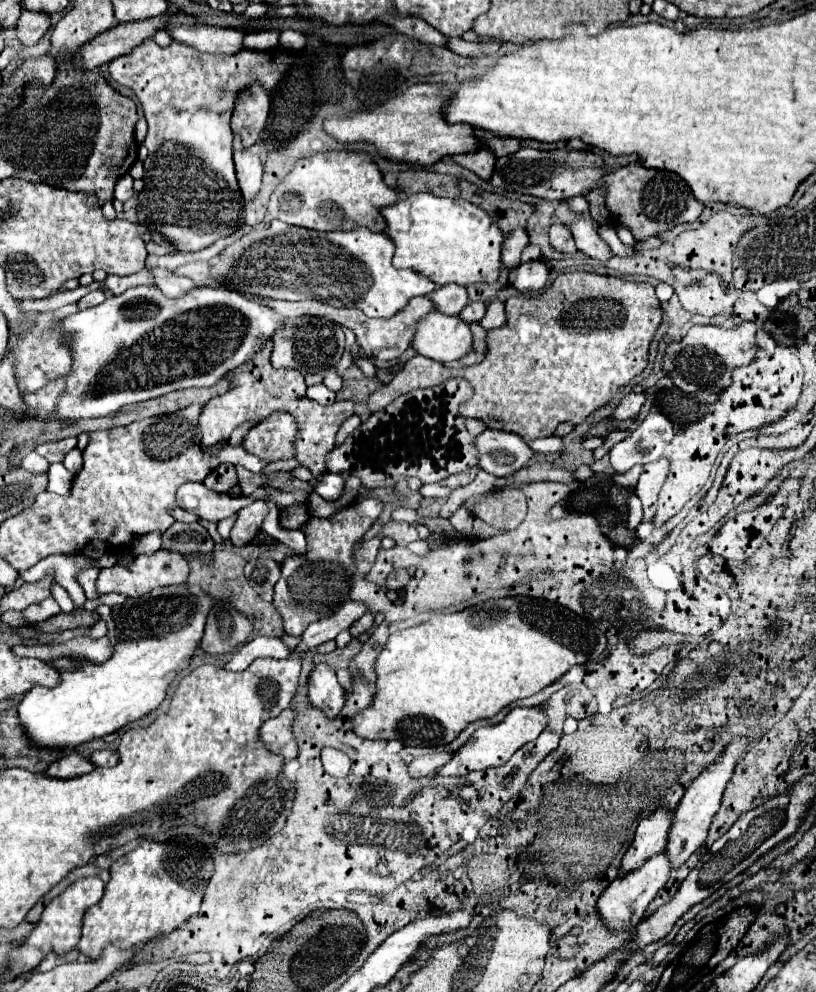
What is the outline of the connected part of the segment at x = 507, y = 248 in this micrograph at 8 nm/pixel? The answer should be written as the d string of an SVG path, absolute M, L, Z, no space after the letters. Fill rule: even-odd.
M514 230L502 246L502 262L508 270L514 270L520 264L520 254L528 246L528 234L526 230Z

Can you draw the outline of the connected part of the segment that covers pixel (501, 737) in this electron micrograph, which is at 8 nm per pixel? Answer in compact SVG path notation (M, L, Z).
M528 706L528 708L514 708L504 722L496 724L496 726L484 726L478 728L472 738L454 754L454 758L444 764L444 768L436 770L436 774L440 776L466 776L474 770L486 770L492 766L502 766L510 760L510 756L522 748L524 744L536 740L540 736L540 732L548 726L548 716L544 714L544 710L540 706Z

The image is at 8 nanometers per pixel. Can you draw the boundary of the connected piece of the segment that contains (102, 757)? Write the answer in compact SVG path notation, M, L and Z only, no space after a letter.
M98 750L90 756L94 766L116 766L118 764L118 752L116 750Z

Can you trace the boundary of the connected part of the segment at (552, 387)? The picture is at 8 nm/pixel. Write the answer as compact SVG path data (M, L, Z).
M566 272L538 296L514 296L506 300L506 324L488 330L488 354L480 364L466 368L446 368L426 356L414 356L394 376L394 380L370 394L370 410L376 412L396 400L400 394L416 388L442 384L452 376L464 376L474 386L474 398L464 404L462 414L482 420L492 430L506 430L524 440L552 436L564 420L580 424L590 412L608 404L614 394L634 376L642 374L648 364L648 346L662 324L662 308L648 282L628 282L616 276L600 276L596 272Z

